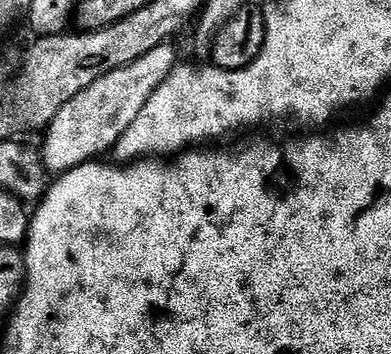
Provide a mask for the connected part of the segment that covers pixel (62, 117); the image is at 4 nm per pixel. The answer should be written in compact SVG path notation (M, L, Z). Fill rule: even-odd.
M171 43L159 44L150 54L142 54L134 62L122 66L118 70L110 70L102 78L98 78L90 86L70 102L66 102L58 110L54 119L49 122L43 133L42 164L49 173L63 174L77 168L79 164L95 161L103 154L111 153L116 147L118 138L126 134L126 126L134 122L138 110L146 104L150 94L172 72L178 62L176 52Z

